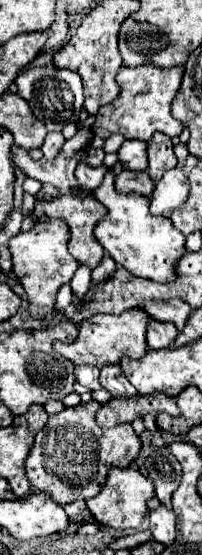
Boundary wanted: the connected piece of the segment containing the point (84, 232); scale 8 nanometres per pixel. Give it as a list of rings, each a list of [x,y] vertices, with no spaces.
[[[84,193],[82,195],[58,195],[52,201],[36,199],[34,215],[38,219],[64,219],[68,223],[70,233],[72,233],[72,241],[68,243],[68,247],[80,265],[88,265],[92,269],[104,257],[104,247],[94,239],[94,227],[106,215],[106,207],[102,203],[98,203],[98,199],[94,199],[94,195],[84,195]]]

